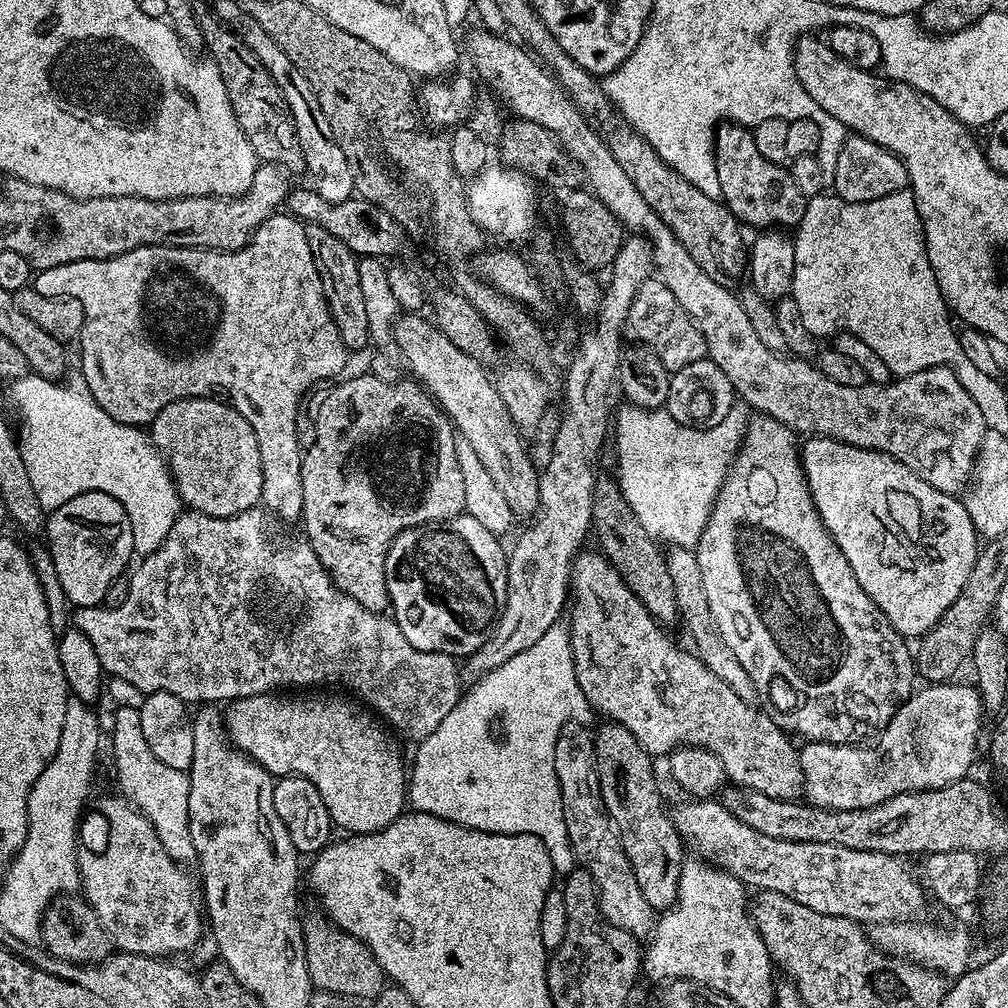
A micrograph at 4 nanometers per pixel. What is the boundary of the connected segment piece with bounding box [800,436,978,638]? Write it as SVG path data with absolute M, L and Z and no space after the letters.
M814 436L803 441L800 463L804 466L804 481L807 482L808 492L812 496L812 505L816 507L816 512L819 514L825 530L832 536L833 543L840 548L846 562L850 564L850 570L854 574L854 578L858 580L858 586L871 598L873 604L883 612L884 617L903 637L919 638L929 632L938 622L938 618L942 618L944 611L952 605L954 598L958 598L962 586L966 586L966 582L970 578L970 570L976 561L978 533L976 525L970 518L965 501L955 495L934 490L934 486L922 482L922 478L918 478L918 474L914 474L909 468L902 466L902 462L898 462L886 454L872 452L868 448L843 444L825 436Z

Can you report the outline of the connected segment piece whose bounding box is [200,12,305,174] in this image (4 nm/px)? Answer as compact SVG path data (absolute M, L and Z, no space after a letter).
M213 12L203 17L200 29L204 38L204 48L209 52L207 55L211 63L216 65L218 74L226 86L234 118L242 134L256 151L257 161L278 164L292 174L303 173L305 166L302 142L298 138L290 106L286 106L286 98L282 90L278 90L274 78L270 78L266 66L262 66L258 58L254 58L254 50L250 50L246 42L242 42L242 38L231 32Z

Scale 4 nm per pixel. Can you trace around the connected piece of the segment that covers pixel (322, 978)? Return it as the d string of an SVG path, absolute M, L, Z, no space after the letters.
M315 910L309 916L305 915L302 920L304 930L304 957L308 967L308 980L313 989L321 992L333 992L339 996L350 996L357 1002L367 1002L376 999L386 987L384 968L376 960L376 955L358 939L348 932L342 931L333 924L323 911Z

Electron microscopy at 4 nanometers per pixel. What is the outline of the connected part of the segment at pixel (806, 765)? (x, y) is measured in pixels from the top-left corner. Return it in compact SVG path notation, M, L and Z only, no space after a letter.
M932 682L921 690L913 691L905 704L901 704L900 708L892 715L892 721L883 729L884 748L865 747L849 747L846 744L837 744L835 742L808 742L799 749L800 772L804 776L802 785L802 796L807 803L817 808L833 808L834 810L858 810L859 808L873 808L882 802L886 802L890 798L894 798L903 792L929 792L935 788L945 788L954 782L965 779L969 775L968 772L972 768L972 763L976 760L976 739L980 736L980 716L982 717L982 705L980 702L979 691L975 687L957 682Z

